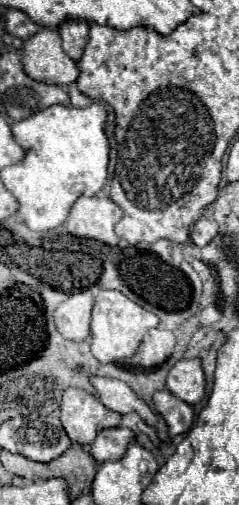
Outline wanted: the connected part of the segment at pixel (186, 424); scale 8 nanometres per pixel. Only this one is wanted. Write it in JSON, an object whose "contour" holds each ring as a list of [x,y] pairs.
{"contour":[[[166,389],[154,393],[154,405],[156,405],[156,411],[164,417],[172,437],[186,433],[190,429],[190,425],[194,423],[192,407],[186,401],[174,397]]]}

